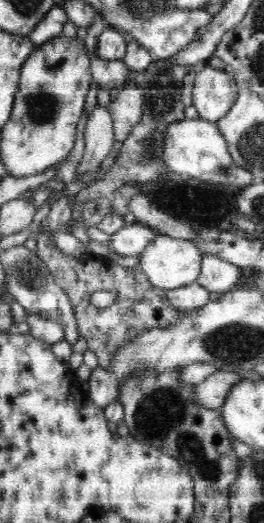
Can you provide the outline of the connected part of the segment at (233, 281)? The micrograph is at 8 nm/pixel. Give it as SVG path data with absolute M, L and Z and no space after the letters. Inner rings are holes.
M204 255L201 259L200 277L196 283L213 293L229 293L240 286L245 269L233 265L217 256Z

